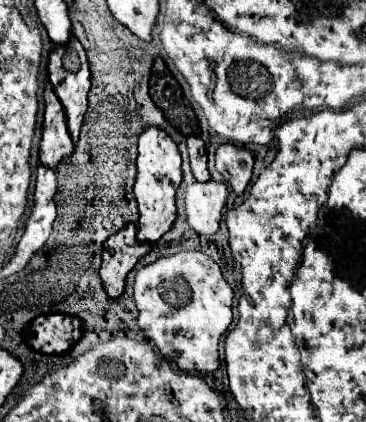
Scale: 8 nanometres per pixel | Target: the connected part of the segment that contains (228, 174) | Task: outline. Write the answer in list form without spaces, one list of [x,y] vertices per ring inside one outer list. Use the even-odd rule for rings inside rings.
[[[221,144],[217,148],[215,168],[223,174],[235,194],[243,194],[253,174],[253,154],[233,144]]]

